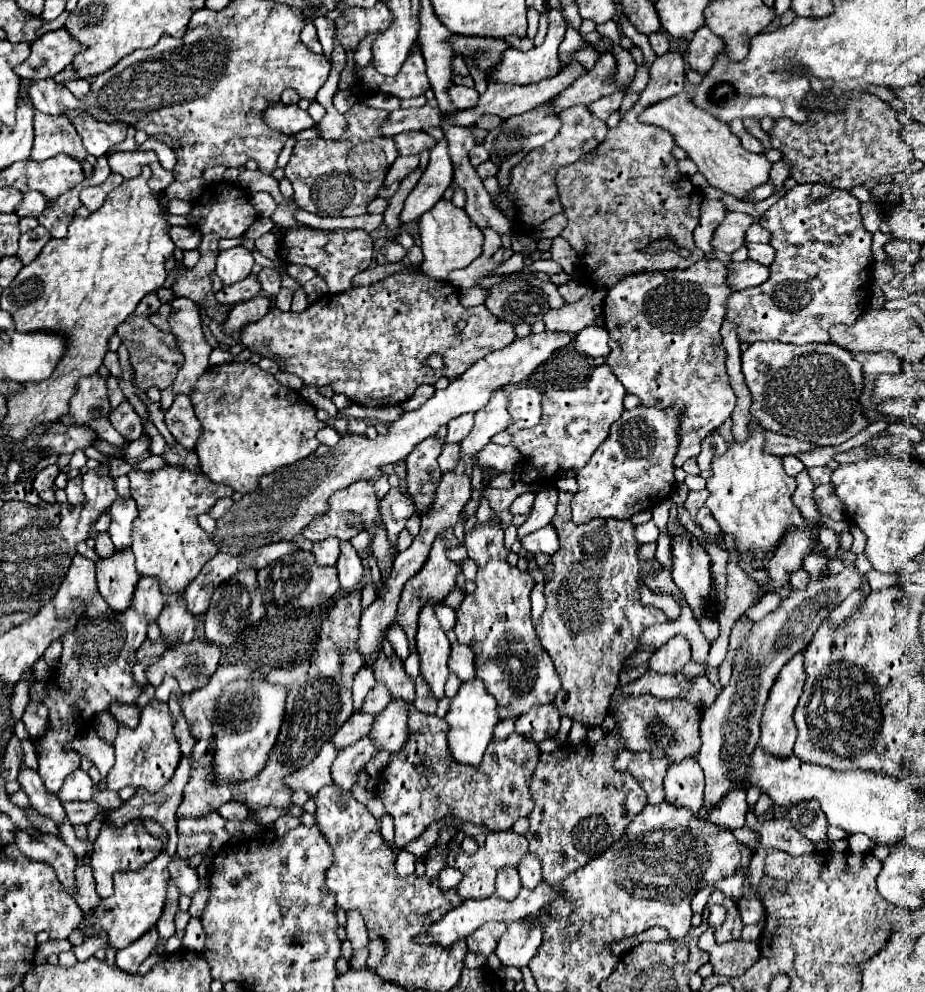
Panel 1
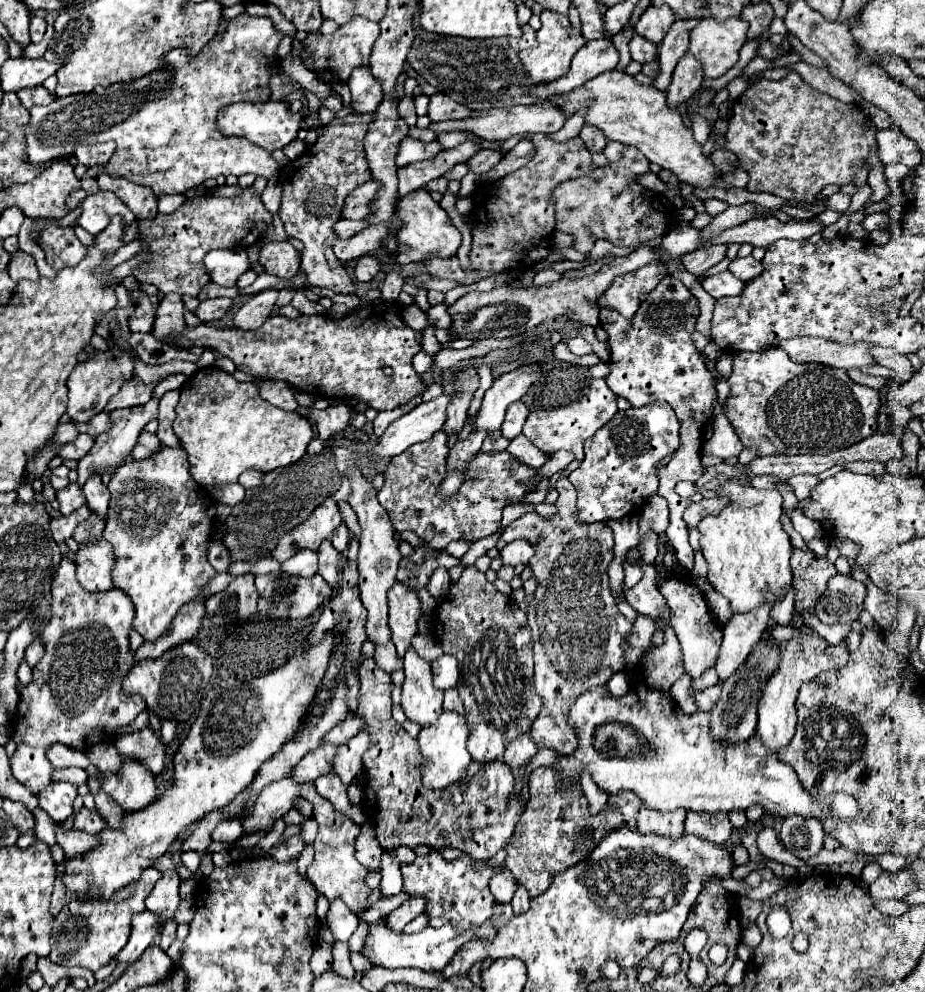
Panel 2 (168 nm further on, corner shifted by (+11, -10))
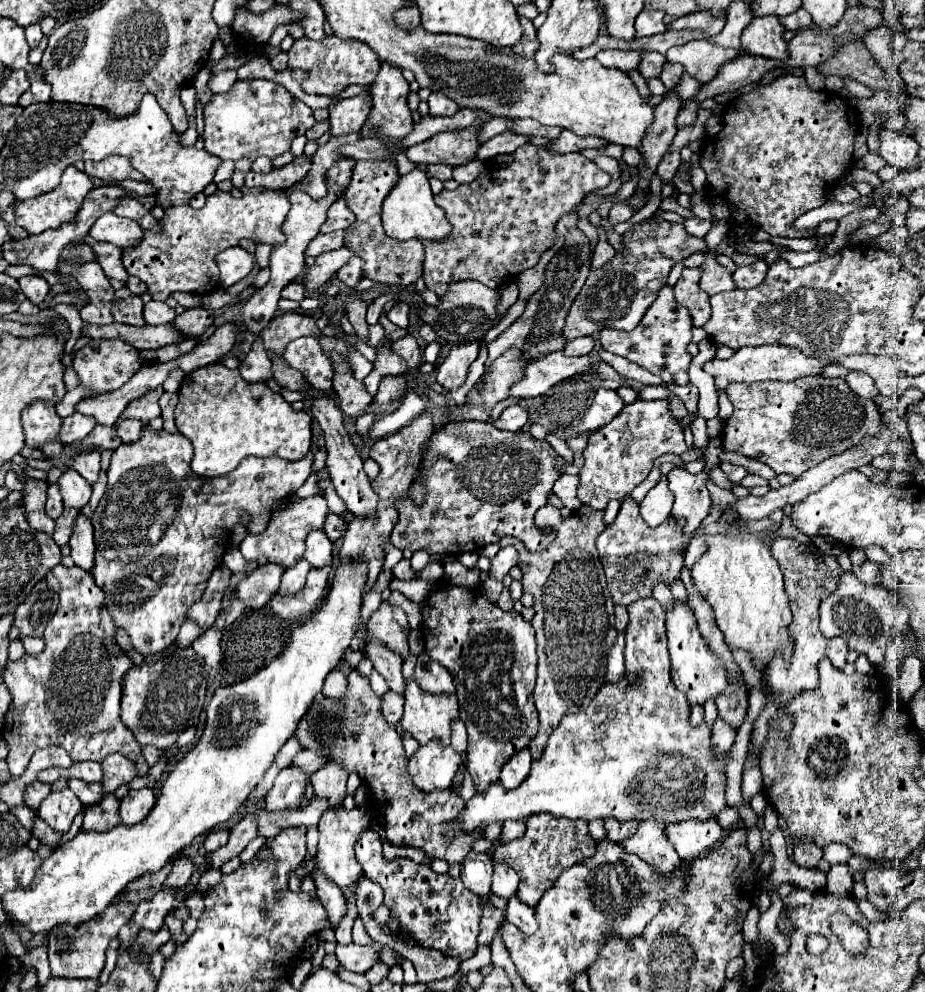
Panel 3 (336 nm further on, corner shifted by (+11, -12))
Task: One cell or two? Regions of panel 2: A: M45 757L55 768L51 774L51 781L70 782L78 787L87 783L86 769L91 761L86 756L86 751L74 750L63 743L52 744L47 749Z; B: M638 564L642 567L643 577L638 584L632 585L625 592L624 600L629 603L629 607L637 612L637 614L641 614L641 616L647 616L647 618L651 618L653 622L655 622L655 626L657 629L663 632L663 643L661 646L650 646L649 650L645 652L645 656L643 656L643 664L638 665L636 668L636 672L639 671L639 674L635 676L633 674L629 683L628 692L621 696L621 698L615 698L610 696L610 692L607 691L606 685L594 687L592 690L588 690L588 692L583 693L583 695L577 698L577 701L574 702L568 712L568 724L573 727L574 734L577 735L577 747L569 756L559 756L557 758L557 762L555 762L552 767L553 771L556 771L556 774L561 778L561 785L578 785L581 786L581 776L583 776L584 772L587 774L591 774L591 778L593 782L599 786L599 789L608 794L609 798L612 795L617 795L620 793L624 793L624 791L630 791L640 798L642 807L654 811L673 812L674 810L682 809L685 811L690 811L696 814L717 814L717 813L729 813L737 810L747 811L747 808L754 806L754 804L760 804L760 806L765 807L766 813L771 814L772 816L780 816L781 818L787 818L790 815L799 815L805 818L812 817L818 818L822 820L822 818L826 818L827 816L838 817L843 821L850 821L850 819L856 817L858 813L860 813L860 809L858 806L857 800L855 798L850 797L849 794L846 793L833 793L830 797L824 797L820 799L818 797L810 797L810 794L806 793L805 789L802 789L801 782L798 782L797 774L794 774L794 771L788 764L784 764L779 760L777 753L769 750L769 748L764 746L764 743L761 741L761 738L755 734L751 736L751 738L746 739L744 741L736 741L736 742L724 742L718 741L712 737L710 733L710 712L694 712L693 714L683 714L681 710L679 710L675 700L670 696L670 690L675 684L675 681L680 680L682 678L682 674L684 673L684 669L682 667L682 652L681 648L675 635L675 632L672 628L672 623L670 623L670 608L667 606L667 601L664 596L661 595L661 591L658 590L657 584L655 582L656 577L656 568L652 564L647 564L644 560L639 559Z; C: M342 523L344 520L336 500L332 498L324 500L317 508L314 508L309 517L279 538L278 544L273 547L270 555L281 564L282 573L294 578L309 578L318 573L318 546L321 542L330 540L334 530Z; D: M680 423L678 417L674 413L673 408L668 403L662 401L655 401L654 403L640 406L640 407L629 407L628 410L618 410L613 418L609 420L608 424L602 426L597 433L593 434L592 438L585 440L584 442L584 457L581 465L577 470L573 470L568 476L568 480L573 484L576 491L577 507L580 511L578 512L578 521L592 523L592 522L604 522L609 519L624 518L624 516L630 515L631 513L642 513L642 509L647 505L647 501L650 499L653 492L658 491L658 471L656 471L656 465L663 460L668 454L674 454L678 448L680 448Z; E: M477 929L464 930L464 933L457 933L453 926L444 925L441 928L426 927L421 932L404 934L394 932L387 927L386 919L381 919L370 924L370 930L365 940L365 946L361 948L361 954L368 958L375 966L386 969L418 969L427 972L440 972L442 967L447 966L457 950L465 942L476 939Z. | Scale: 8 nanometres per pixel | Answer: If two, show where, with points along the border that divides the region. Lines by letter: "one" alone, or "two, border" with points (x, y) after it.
A: two, border (55, 769), (78, 766), (85, 770)
B: one
C: two, border (316, 551), (310, 549), (297, 550), (281, 565)
D: one
E: one

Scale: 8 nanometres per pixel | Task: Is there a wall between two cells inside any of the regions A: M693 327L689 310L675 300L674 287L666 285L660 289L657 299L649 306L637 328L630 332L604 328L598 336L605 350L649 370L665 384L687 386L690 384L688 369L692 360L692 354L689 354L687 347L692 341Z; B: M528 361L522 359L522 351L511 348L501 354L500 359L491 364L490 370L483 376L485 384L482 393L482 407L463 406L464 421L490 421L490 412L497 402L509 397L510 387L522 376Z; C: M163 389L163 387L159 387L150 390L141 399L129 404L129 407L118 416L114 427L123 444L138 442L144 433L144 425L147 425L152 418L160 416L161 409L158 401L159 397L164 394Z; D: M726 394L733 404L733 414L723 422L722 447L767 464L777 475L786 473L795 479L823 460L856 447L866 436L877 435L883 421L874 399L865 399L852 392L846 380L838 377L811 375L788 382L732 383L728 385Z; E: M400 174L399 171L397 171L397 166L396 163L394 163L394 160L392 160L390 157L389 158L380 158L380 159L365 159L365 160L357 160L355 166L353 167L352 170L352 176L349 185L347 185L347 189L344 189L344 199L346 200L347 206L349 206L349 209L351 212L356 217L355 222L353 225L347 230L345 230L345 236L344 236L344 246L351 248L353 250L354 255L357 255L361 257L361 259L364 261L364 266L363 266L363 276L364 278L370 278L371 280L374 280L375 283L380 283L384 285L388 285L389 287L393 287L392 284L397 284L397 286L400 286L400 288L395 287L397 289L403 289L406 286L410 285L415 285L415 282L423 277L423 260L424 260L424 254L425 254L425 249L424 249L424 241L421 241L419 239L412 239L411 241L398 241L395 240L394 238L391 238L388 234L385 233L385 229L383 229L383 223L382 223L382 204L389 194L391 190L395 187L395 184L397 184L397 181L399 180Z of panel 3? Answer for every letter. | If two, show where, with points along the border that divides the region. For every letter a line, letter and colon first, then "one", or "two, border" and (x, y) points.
A: one
B: one
C: two, border (143, 425), (137, 419), (124, 419), (116, 427)
D: one
E: one

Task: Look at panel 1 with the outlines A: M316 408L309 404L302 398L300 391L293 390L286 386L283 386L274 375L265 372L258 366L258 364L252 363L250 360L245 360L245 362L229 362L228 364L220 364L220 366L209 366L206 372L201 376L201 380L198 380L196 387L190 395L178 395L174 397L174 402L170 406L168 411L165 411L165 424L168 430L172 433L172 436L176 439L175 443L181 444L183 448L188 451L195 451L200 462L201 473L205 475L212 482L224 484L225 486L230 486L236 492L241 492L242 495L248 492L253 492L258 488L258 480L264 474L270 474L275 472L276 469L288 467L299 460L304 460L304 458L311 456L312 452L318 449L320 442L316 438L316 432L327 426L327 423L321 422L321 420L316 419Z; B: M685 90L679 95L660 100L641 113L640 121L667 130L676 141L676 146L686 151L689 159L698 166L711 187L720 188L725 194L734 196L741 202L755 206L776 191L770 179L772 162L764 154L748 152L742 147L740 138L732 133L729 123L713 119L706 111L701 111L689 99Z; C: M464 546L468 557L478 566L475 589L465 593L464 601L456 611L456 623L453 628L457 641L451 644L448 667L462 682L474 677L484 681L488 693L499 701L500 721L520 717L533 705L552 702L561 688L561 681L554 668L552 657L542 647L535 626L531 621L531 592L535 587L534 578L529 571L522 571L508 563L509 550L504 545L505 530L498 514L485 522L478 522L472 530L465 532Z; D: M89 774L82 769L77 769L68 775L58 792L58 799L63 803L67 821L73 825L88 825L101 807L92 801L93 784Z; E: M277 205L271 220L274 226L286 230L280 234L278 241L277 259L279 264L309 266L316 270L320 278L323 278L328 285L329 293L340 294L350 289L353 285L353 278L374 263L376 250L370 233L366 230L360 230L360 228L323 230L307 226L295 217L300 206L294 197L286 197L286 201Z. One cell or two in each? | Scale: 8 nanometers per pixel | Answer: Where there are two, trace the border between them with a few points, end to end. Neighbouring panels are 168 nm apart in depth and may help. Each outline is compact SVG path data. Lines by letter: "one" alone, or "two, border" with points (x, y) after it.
A: two, border (189, 395), (193, 412), (201, 425), (201, 432), (194, 444), (195, 450)
B: two, border (769, 177), (748, 195), (757, 202)
C: two, border (457, 641), (465, 643), (473, 651), (475, 676)
D: two, border (91, 801), (65, 800), (62, 802)
E: one

